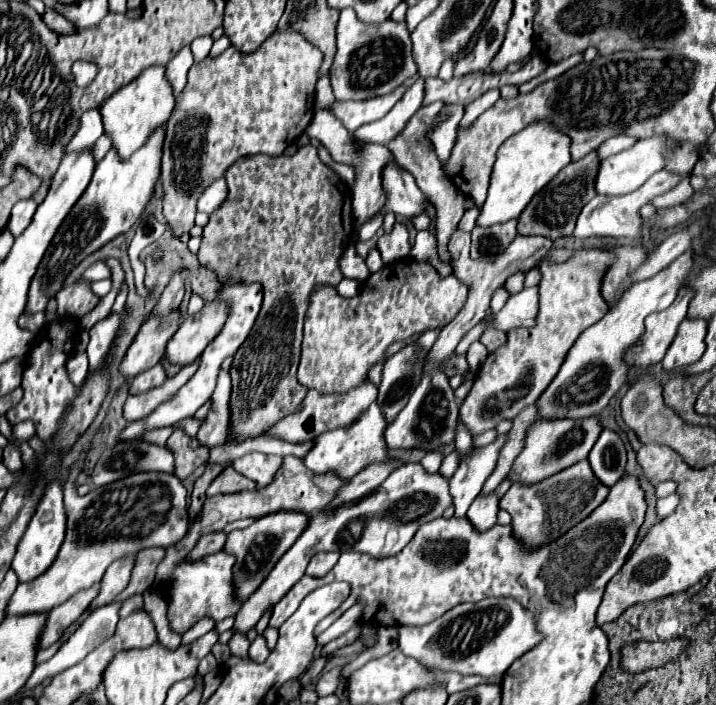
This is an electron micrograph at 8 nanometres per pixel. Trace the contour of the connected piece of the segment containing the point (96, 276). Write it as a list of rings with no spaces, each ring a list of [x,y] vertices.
[[[95,261],[81,275],[81,279],[87,279],[87,281],[99,281],[99,279],[107,279],[107,277],[109,277],[109,267],[103,261]]]

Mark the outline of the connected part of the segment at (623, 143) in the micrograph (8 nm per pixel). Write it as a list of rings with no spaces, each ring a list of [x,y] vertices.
[[[627,135],[611,137],[611,139],[607,139],[607,141],[597,149],[597,155],[599,155],[599,159],[605,159],[605,157],[611,157],[611,155],[615,155],[615,153],[621,153],[623,149],[631,147],[633,143],[635,143],[635,139],[631,139],[631,137],[627,137]]]

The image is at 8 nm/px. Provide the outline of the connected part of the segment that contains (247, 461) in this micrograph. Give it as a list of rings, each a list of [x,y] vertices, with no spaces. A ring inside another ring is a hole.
[[[249,453],[241,459],[233,461],[233,469],[241,475],[245,475],[247,479],[257,483],[257,491],[265,489],[267,485],[273,483],[275,473],[281,469],[283,459],[281,457],[269,457],[263,453]]]

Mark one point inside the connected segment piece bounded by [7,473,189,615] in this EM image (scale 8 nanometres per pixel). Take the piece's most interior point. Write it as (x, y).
(144, 510)

